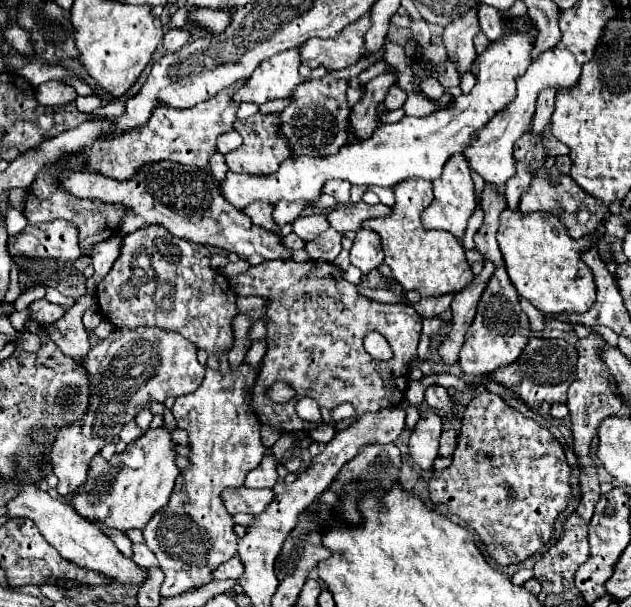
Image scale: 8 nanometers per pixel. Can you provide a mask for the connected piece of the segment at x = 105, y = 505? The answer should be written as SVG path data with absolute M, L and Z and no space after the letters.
M166 426L150 428L148 432L144 432L136 442L128 444L126 450L110 458L108 466L98 454L92 460L84 488L72 500L74 510L86 520L100 520L106 526L118 528L122 532L130 528L142 530L150 522L150 518L168 504L176 478L180 476L176 456L178 452L176 442L172 438L172 430L168 430Z

